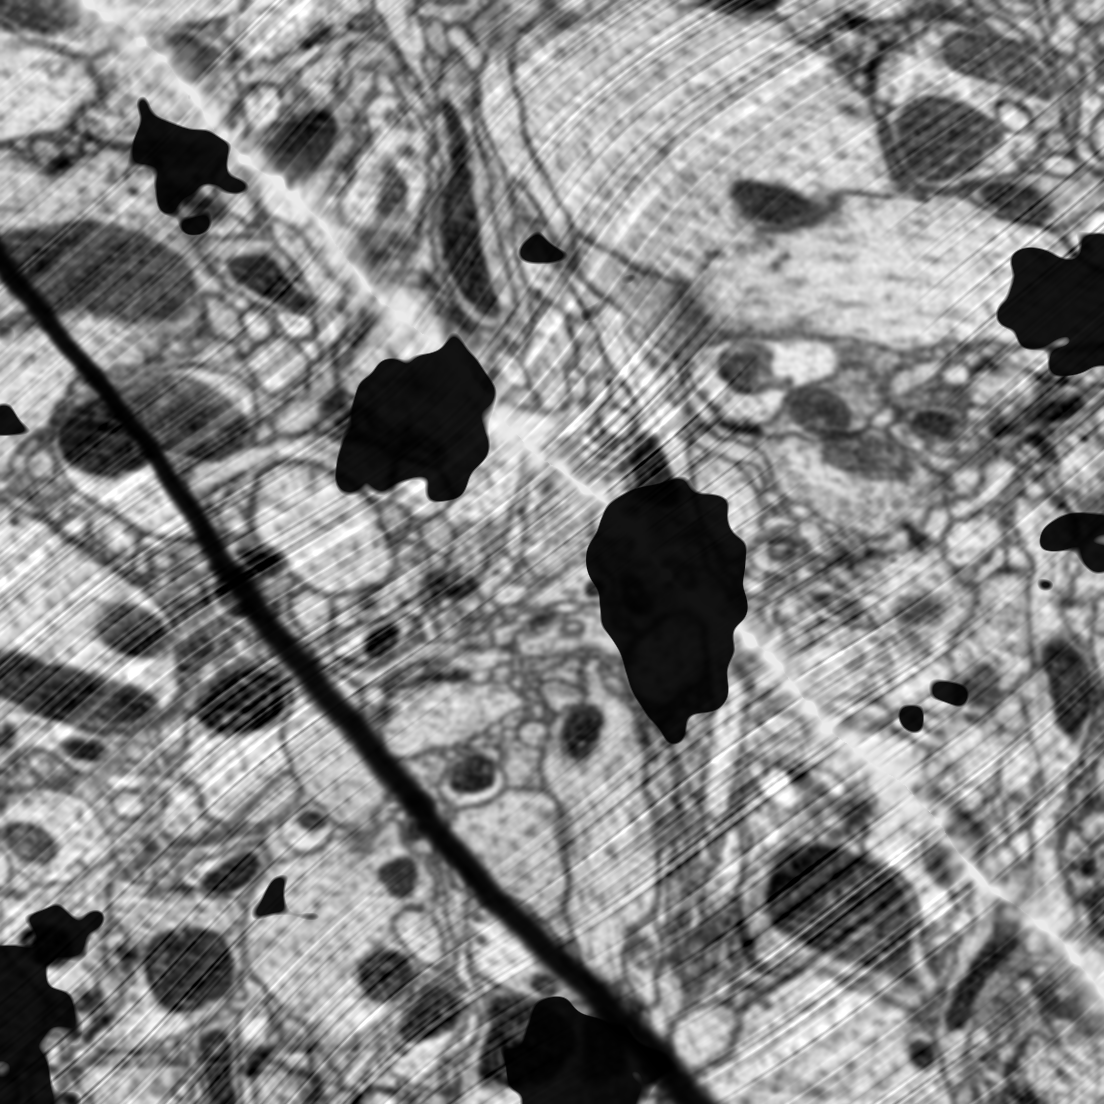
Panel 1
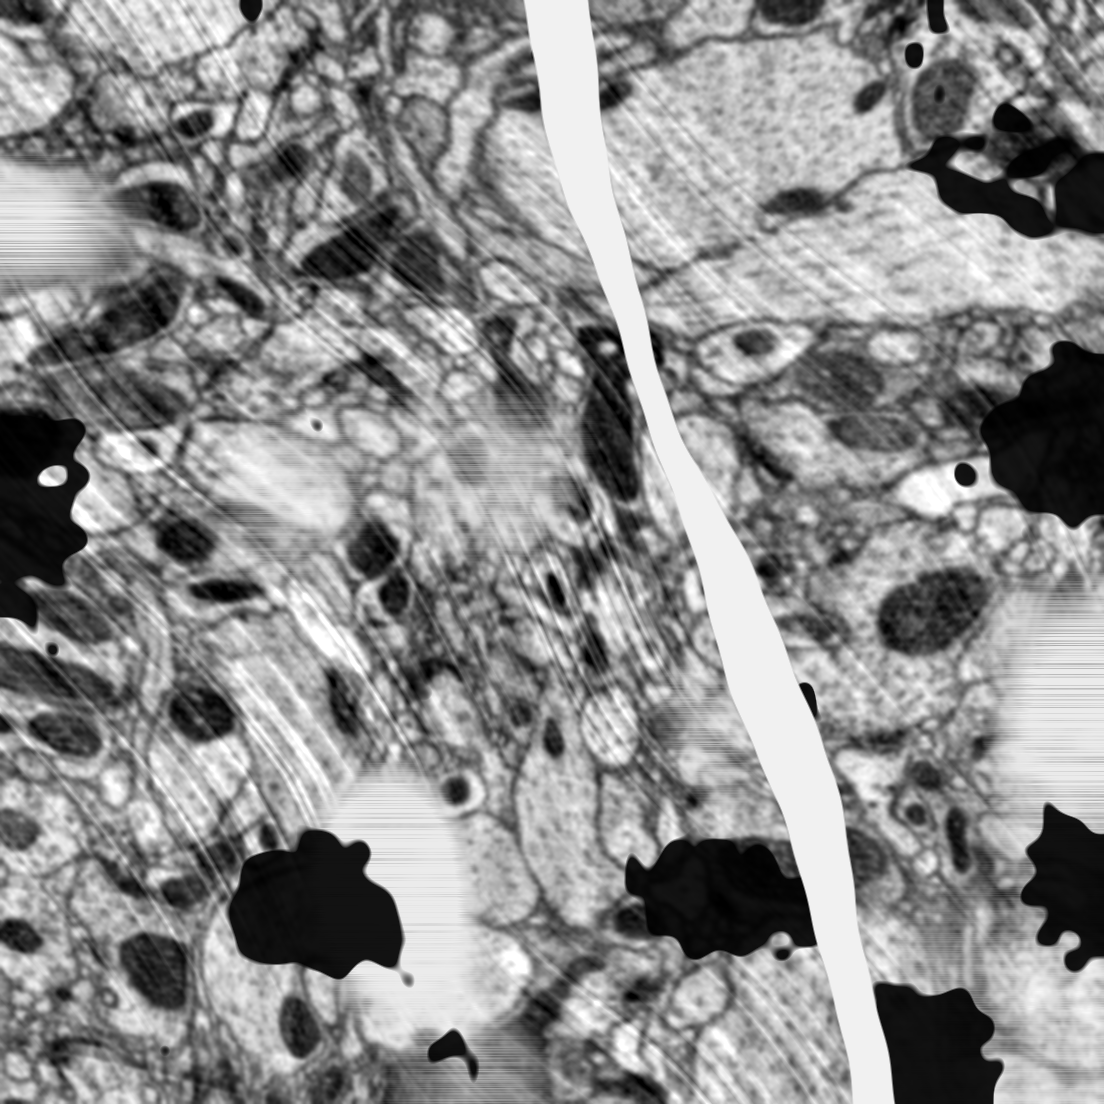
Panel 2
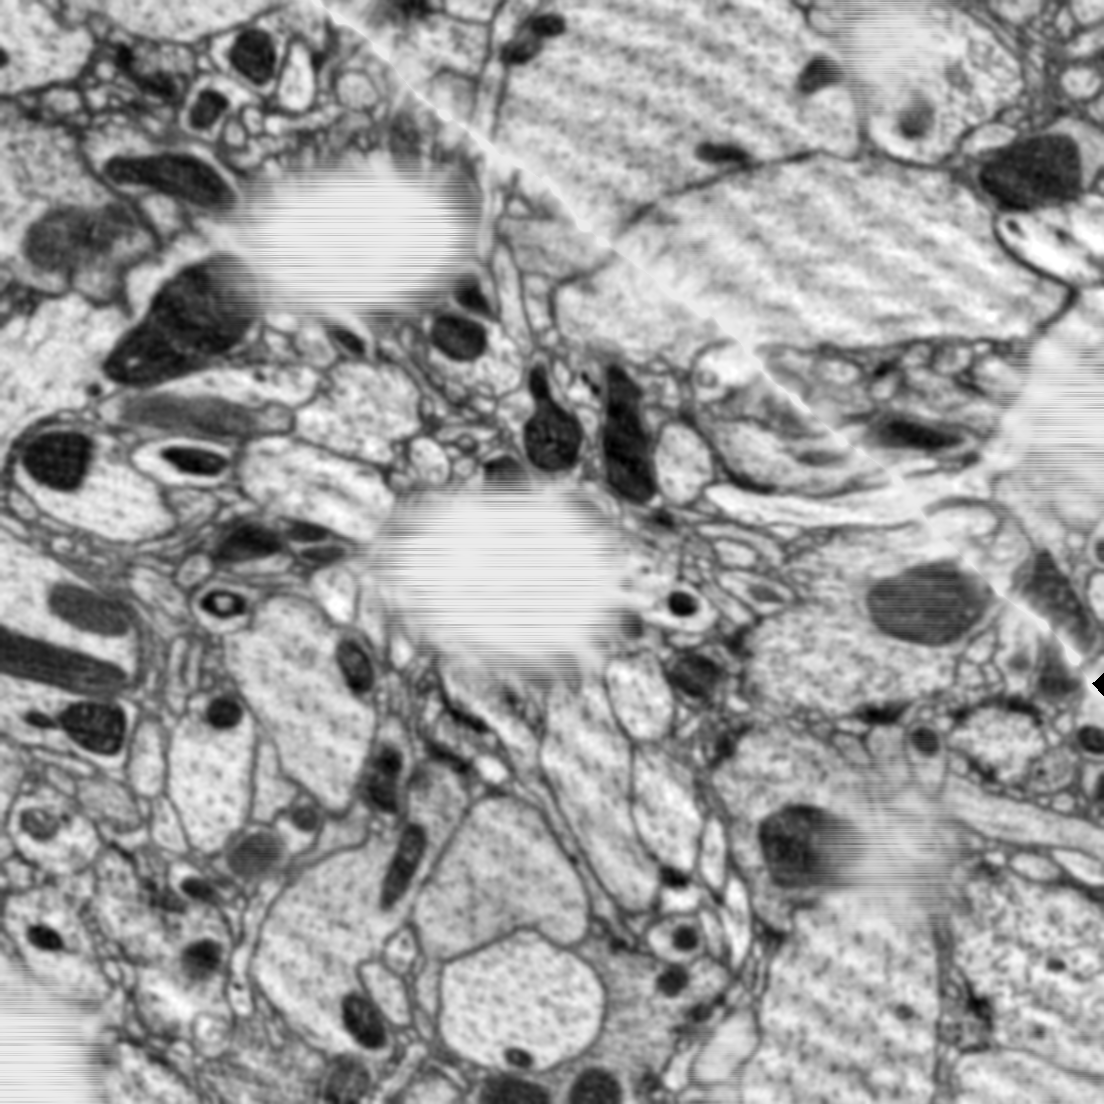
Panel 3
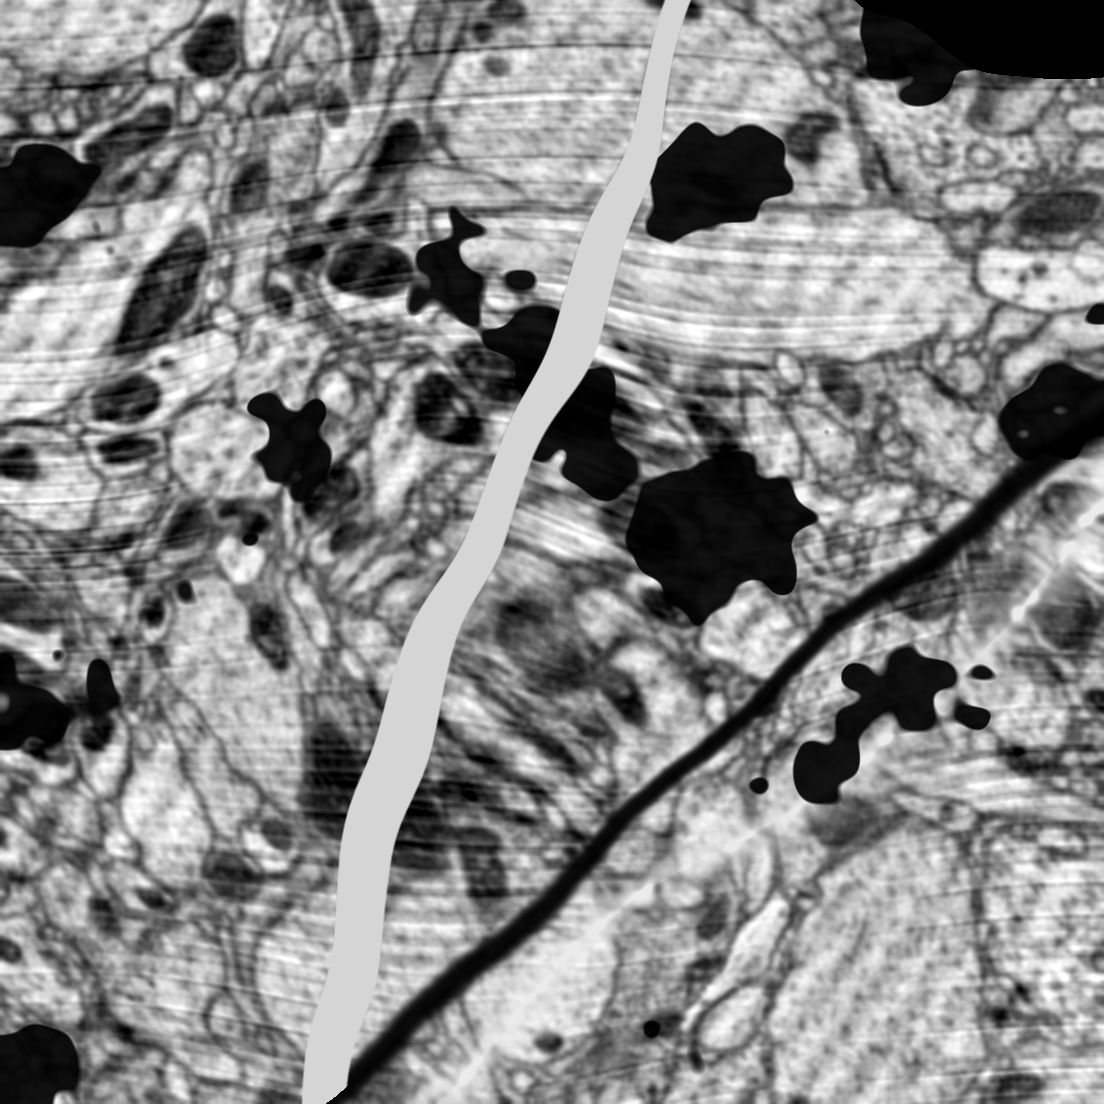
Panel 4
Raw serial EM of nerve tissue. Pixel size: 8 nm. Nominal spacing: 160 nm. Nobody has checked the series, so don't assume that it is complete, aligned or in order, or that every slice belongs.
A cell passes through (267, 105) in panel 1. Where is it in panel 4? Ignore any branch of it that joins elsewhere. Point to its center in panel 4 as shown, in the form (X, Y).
(264, 12)

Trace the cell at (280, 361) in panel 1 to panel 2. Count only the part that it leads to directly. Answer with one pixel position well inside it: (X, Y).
(222, 337)

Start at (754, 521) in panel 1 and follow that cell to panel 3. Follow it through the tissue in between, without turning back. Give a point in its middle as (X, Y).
(682, 466)

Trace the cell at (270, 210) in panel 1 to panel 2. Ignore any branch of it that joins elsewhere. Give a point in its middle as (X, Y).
(235, 191)

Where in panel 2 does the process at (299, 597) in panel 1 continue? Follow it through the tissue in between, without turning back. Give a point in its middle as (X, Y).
(323, 568)

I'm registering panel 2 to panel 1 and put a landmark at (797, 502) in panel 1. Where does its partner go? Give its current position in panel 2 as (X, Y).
(795, 494)

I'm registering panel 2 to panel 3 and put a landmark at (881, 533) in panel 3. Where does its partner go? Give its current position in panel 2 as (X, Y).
(898, 525)

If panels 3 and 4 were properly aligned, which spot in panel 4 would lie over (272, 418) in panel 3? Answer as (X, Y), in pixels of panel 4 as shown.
(210, 391)

